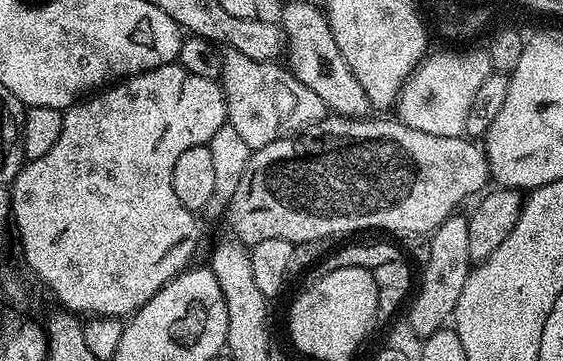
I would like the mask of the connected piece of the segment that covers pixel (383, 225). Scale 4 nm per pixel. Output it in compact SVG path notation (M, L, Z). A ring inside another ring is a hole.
M327 116L317 125L307 126L293 136L280 137L266 147L253 151L240 176L235 194L224 210L224 217L226 216L226 222L230 225L231 232L229 233L247 247L256 245L260 240L276 240L277 238L295 244L314 242L317 238L330 238L333 234L350 234L353 230L395 230L398 234L424 234L426 236L435 231L447 217L453 215L459 209L457 206L465 198L473 199L487 189L488 183L491 181L490 165L486 159L485 149L477 141L465 136L453 138L453 133L450 132L444 134L420 132L416 128L408 128L403 122L399 122L393 117L390 117L391 119L374 117Z

